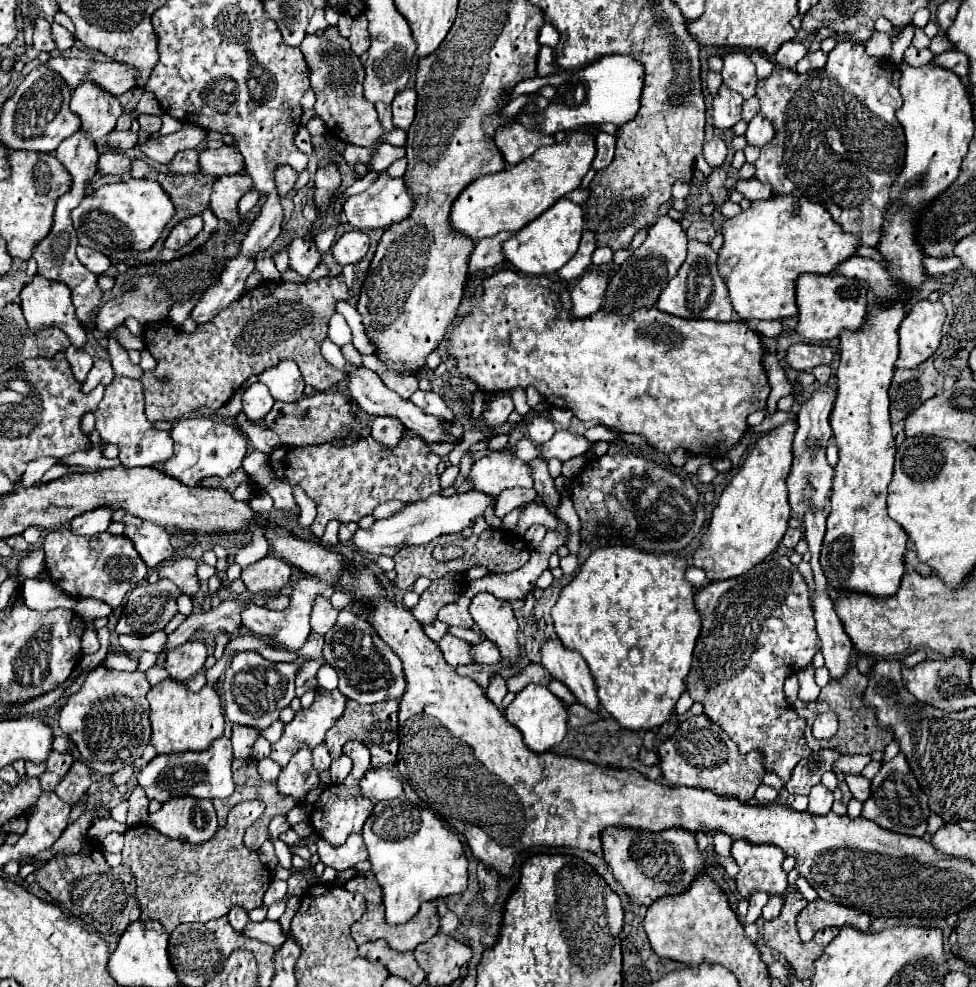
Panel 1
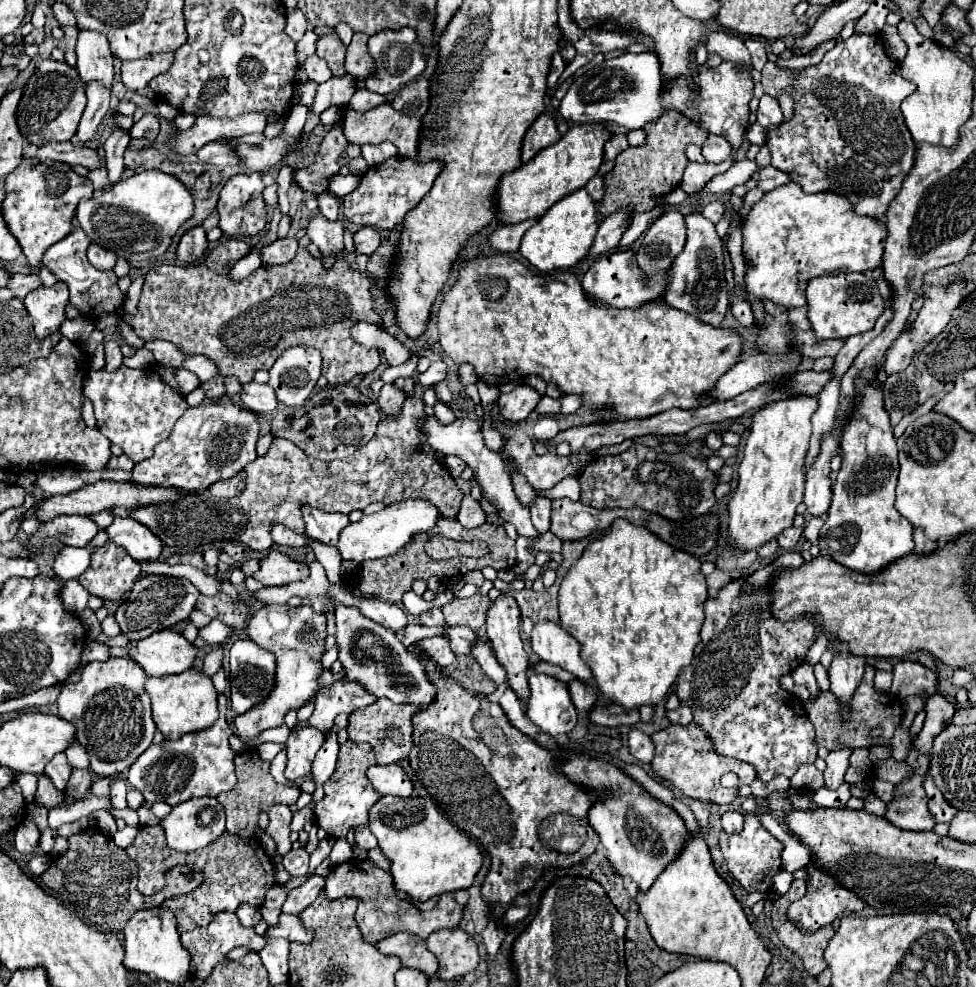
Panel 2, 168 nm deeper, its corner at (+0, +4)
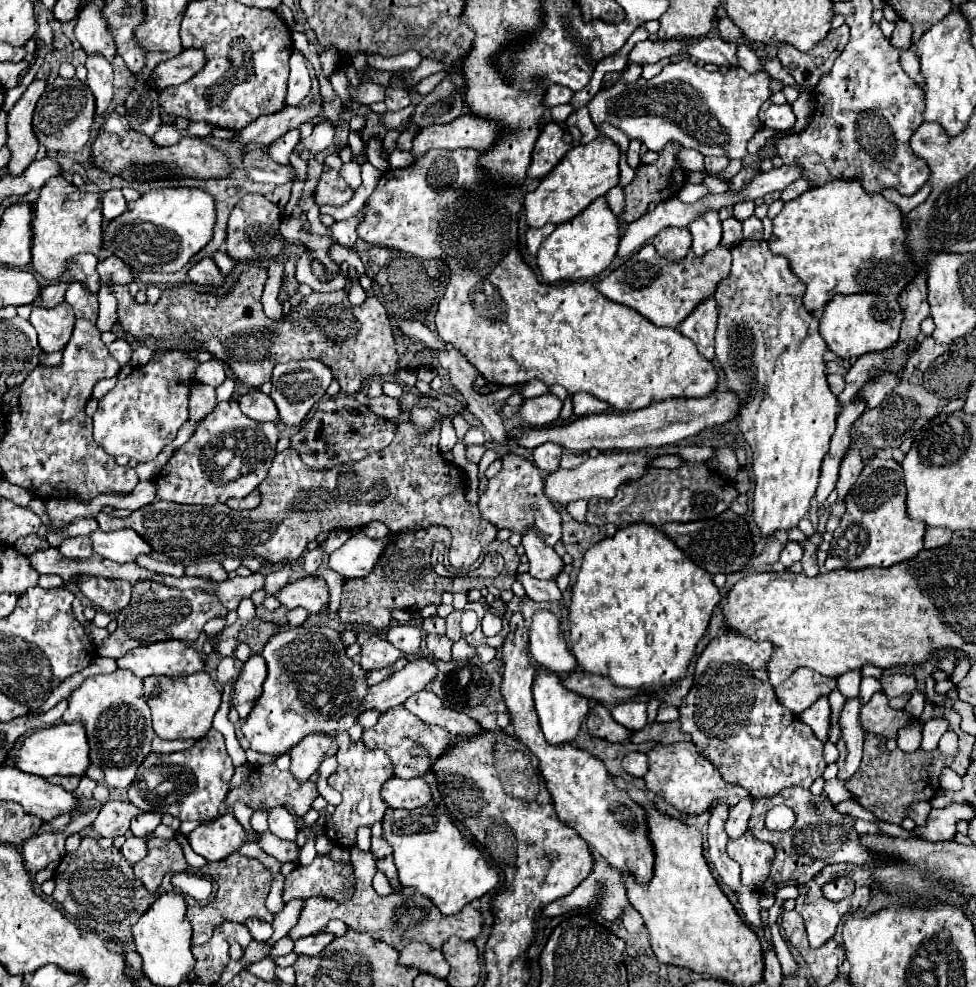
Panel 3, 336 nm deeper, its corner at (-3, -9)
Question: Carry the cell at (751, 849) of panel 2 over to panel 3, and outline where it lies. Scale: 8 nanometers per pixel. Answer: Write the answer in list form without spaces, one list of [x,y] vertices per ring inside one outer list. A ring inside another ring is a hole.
[[[750,830],[736,838],[728,840],[726,852],[742,868],[742,884],[754,886],[754,890],[768,878],[770,862],[774,858],[774,848],[768,842],[756,840]]]

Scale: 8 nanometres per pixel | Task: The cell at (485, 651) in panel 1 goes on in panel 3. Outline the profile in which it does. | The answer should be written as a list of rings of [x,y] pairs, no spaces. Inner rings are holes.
[[[428,634],[426,640],[428,640],[428,650],[430,650],[430,654],[434,658],[444,660],[444,662],[450,662],[450,646],[452,646],[452,642],[446,636]]]

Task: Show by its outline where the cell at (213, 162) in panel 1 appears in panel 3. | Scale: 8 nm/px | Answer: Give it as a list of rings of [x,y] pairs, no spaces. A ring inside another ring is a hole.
[[[328,120],[318,122],[318,124],[314,126],[312,136],[308,136],[308,138],[300,140],[300,144],[296,146],[296,152],[302,152],[304,148],[308,148],[312,154],[318,154],[318,152],[326,150],[326,148],[332,144],[334,130],[336,130],[336,126],[334,126],[332,122],[328,122]]]

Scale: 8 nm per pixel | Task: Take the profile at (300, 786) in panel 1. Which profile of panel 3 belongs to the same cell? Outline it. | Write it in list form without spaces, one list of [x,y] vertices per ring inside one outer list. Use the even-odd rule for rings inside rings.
[[[308,734],[292,750],[292,774],[298,782],[306,782],[320,766],[320,762],[338,752],[338,742],[330,734]]]

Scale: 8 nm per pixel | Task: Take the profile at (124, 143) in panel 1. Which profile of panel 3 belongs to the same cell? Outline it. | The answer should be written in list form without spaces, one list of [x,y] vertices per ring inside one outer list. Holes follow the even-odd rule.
[[[164,124],[164,126],[154,134],[154,138],[152,138],[152,142],[154,142],[156,146],[174,146],[174,144],[178,144],[180,140],[182,140],[182,134],[178,132],[176,126],[170,126],[170,124]]]

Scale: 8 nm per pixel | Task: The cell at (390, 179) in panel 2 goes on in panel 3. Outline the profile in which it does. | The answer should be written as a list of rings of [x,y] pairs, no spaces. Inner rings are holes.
[[[430,150],[408,168],[384,172],[366,202],[366,216],[358,226],[364,242],[446,262],[450,280],[436,310],[440,338],[462,352],[490,384],[518,386],[536,378],[546,386],[560,384],[568,394],[588,392],[626,412],[668,398],[702,398],[714,392],[718,374],[712,362],[704,360],[694,342],[678,330],[654,326],[632,308],[604,298],[590,282],[574,282],[568,288],[538,282],[520,254],[518,218],[524,194],[532,192],[540,184],[540,178],[534,178],[530,188],[494,186],[492,178],[480,168],[482,154],[480,150]]]

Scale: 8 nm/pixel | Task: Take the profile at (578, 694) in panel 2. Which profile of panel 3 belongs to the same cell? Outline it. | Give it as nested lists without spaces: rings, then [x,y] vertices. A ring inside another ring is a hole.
[[[596,704],[590,714],[588,714],[588,732],[590,736],[608,740],[608,742],[630,742],[630,730],[626,730],[624,726],[618,726],[618,722],[614,722],[614,718],[610,716],[608,708],[604,708],[602,704]]]

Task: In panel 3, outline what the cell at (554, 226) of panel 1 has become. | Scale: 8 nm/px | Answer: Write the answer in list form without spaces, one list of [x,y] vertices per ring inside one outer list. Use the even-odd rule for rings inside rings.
[[[596,198],[578,218],[558,224],[556,230],[546,238],[538,250],[538,268],[546,282],[558,280],[586,280],[604,272],[616,258],[620,242],[620,224],[616,214],[610,210],[606,198]]]

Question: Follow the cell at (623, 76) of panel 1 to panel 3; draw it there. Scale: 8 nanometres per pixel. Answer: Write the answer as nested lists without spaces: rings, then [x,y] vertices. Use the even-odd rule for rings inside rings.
[[[684,58],[682,62],[668,64],[652,80],[636,80],[632,84],[618,82],[610,90],[600,90],[588,104],[594,124],[610,122],[612,126],[626,132],[630,138],[640,138],[648,150],[660,152],[668,142],[678,142],[682,148],[694,148],[706,156],[726,156],[726,158],[744,158],[748,140],[762,128],[758,118],[760,106],[770,98],[770,74],[766,72],[746,72],[744,68],[728,68],[726,72],[708,70],[698,62]]]

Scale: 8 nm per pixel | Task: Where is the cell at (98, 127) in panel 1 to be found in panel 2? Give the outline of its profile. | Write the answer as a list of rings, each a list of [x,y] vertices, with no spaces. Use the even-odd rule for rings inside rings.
[[[79,31],[77,39],[77,71],[85,85],[91,81],[99,81],[113,87],[113,55],[109,51],[107,37],[95,31]]]

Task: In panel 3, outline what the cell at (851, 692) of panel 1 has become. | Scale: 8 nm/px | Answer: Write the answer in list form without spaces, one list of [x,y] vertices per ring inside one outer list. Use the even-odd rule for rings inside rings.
[[[876,692],[872,700],[862,706],[862,726],[866,732],[874,732],[886,738],[896,738],[898,730],[912,722],[912,716],[904,710],[892,710],[886,694]]]

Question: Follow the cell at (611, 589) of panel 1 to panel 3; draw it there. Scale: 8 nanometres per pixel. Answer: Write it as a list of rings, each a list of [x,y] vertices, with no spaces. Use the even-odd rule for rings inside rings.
[[[642,522],[620,528],[616,536],[588,548],[582,568],[572,586],[570,610],[570,648],[580,668],[592,674],[608,676],[622,688],[656,690],[674,684],[686,676],[698,640],[706,634],[720,592],[712,576],[690,562],[662,530]]]

